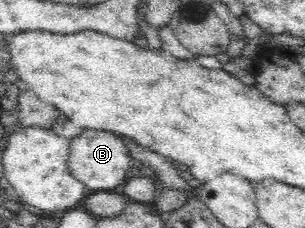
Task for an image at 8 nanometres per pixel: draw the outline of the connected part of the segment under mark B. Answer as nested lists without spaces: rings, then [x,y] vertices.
[[[84,129],[78,136],[71,139],[67,160],[68,171],[72,177],[84,184],[88,194],[99,191],[110,192],[116,186],[124,184],[126,174],[134,165],[124,141],[113,133]]]

